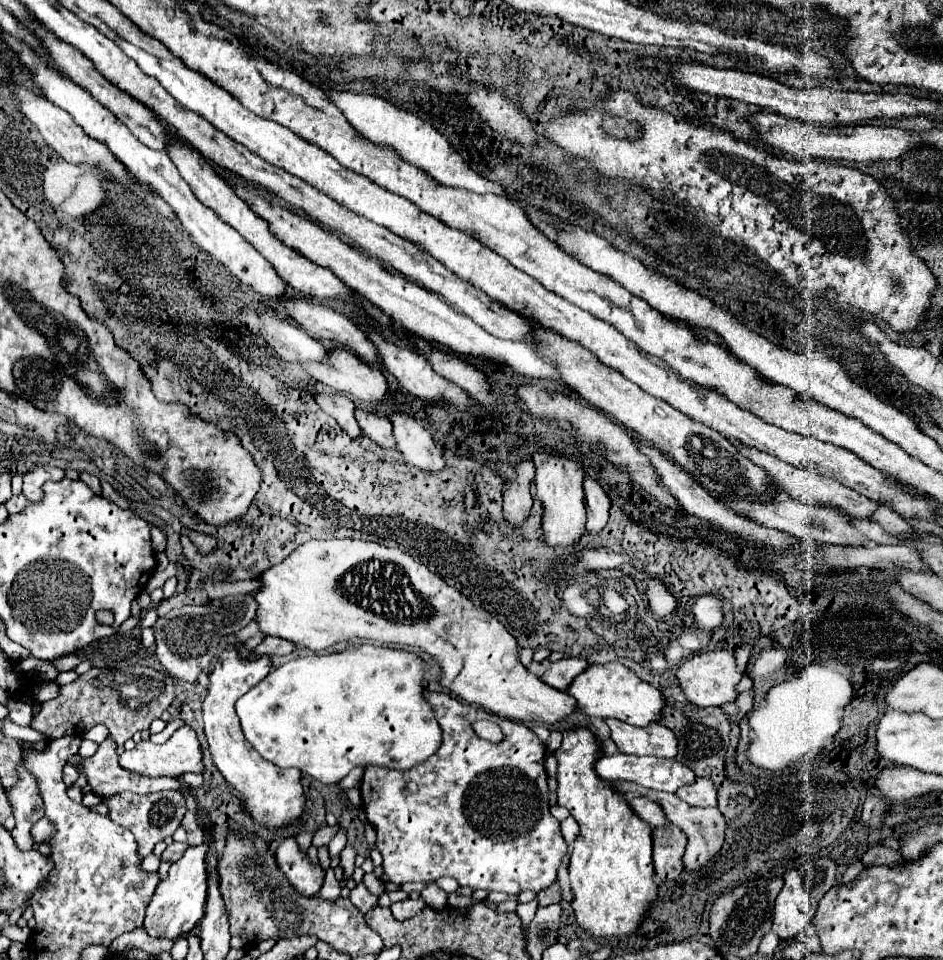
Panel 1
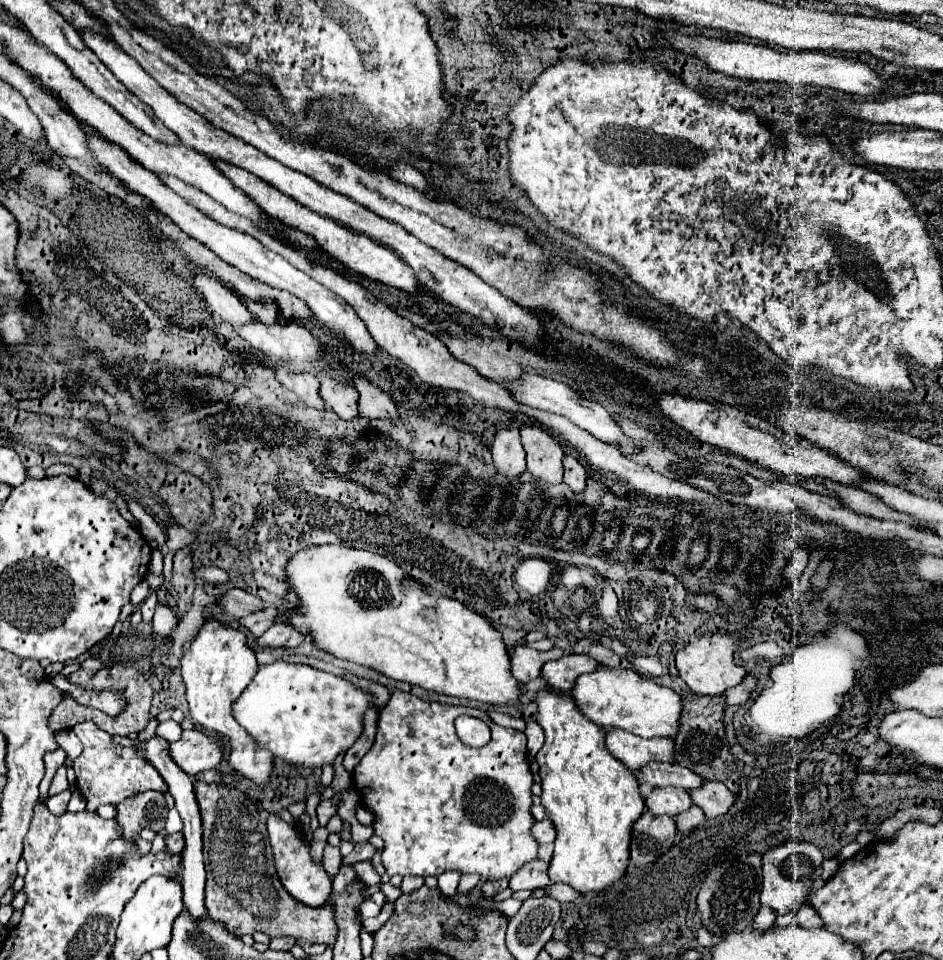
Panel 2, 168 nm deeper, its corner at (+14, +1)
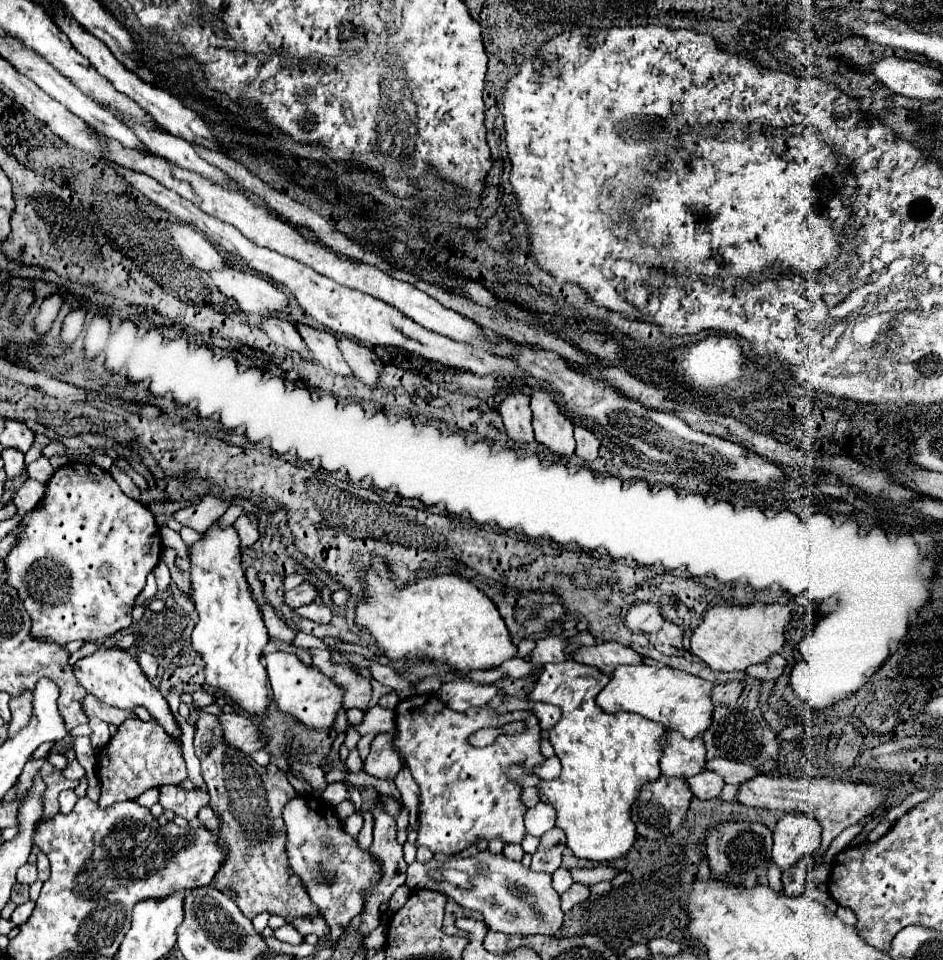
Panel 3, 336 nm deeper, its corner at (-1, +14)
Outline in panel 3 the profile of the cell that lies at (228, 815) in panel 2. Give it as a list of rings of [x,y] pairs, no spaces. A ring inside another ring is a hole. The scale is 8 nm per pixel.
[[[193,707],[191,711],[199,713],[193,739],[195,755],[201,761],[201,773],[211,795],[211,807],[221,817],[219,835],[223,837],[223,841],[227,841],[231,849],[231,857],[221,865],[219,873],[215,875],[215,887],[227,893],[239,905],[241,913],[247,919],[253,919],[261,911],[281,915],[285,921],[319,913],[319,909],[315,909],[315,903],[307,897],[303,881],[299,881],[287,861],[287,831],[281,813],[287,801],[299,795],[289,783],[287,773],[275,763],[261,767],[251,759],[251,755],[229,747],[223,739],[223,729],[217,715],[201,713],[199,707]]]

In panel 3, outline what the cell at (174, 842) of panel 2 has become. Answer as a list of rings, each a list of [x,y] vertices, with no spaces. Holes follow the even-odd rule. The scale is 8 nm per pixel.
[[[207,805],[207,807],[203,807],[201,811],[199,811],[199,817],[197,817],[197,821],[203,825],[203,827],[209,827],[209,829],[219,829],[219,817],[217,817],[217,813]]]

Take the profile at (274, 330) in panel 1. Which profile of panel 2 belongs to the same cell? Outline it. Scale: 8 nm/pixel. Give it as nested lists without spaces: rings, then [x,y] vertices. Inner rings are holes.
[[[194,272],[194,276],[196,276],[196,286],[206,296],[212,310],[218,316],[222,316],[226,322],[230,322],[234,328],[242,328],[256,322],[256,316],[238,300],[238,296],[230,288],[210,278],[208,274]]]

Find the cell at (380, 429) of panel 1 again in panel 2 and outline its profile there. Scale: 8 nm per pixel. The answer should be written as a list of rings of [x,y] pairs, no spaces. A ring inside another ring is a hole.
[[[320,376],[320,390],[322,398],[328,408],[332,408],[342,420],[352,420],[360,416],[358,412],[358,392],[350,384],[340,384],[332,378]]]

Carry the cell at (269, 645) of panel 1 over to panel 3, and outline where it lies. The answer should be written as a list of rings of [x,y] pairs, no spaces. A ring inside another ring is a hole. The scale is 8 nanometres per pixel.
[[[325,601],[321,603],[309,603],[309,605],[303,605],[297,609],[297,613],[301,617],[307,617],[315,623],[329,623],[331,617],[333,617],[333,611],[331,611],[331,605],[327,605]]]

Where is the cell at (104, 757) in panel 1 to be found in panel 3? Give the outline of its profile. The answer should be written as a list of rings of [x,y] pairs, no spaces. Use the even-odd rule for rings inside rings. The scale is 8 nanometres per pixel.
[[[125,719],[119,725],[119,733],[101,751],[97,775],[101,781],[99,805],[105,809],[117,801],[137,799],[141,793],[163,785],[181,785],[187,779],[187,767],[181,757],[181,747],[175,737],[165,733],[157,721]]]

